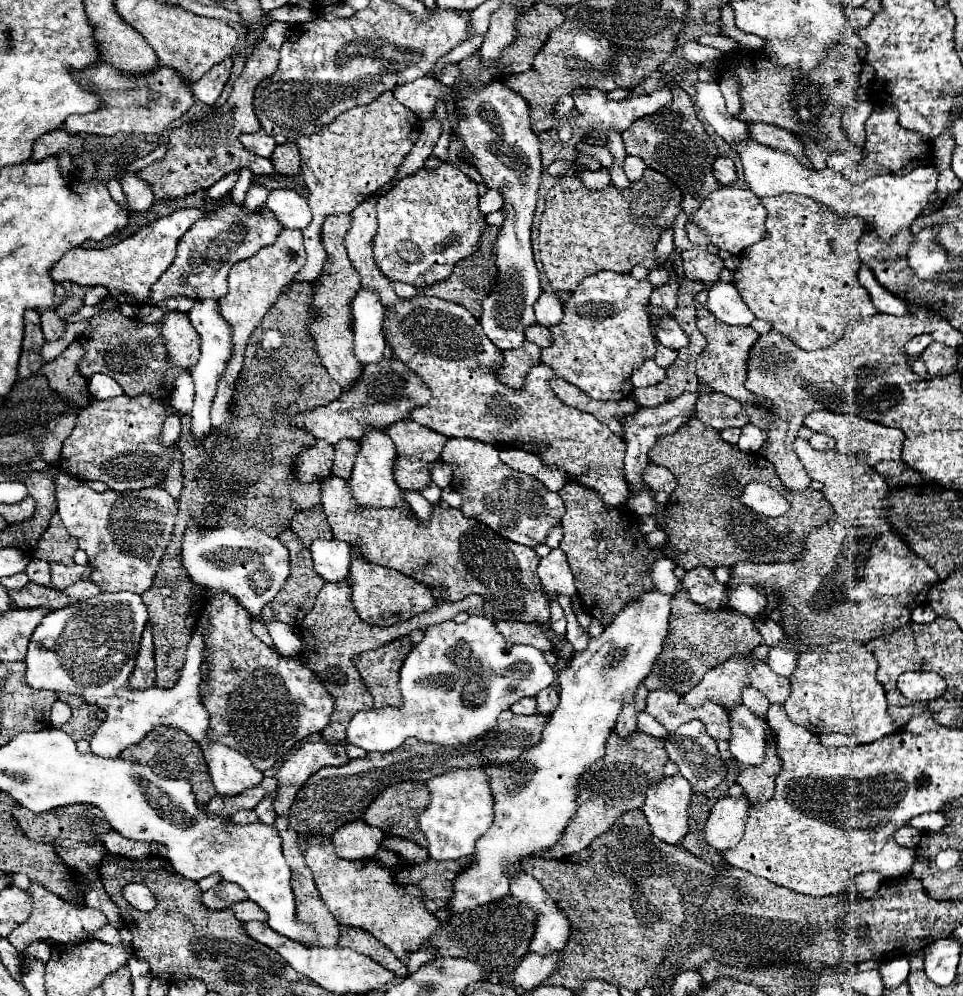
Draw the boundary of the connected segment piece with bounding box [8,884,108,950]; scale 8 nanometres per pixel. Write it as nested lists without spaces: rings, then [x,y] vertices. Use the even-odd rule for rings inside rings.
[[[32,884],[32,886],[28,888],[28,892],[30,892],[32,908],[34,908],[34,910],[32,910],[32,916],[30,916],[24,924],[20,924],[20,926],[8,936],[10,944],[12,944],[14,948],[18,948],[18,950],[28,948],[28,946],[30,946],[32,942],[36,942],[36,940],[54,940],[54,942],[58,942],[58,944],[64,944],[64,942],[66,942],[66,944],[82,942],[82,938],[84,938],[86,932],[94,932],[94,930],[98,930],[98,928],[102,928],[102,926],[108,924],[108,920],[106,920],[106,916],[104,916],[102,912],[96,912],[94,908],[88,908],[88,906],[70,904],[70,902],[62,900],[60,896],[48,892],[48,890],[42,888],[40,884]]]

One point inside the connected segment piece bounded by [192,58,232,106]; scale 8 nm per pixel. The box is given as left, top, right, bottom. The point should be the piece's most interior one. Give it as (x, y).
(207, 89)

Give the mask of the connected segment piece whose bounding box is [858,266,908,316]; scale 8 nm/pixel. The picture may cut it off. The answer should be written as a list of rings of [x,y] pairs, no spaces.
[[[864,266],[860,267],[860,272],[858,272],[858,280],[860,284],[868,290],[874,306],[878,308],[878,312],[882,314],[894,314],[894,316],[902,316],[908,312],[906,304],[902,300],[898,300],[896,296],[892,296],[890,292],[886,292],[886,288],[882,288],[876,280],[874,280],[874,274],[868,272],[868,268]]]

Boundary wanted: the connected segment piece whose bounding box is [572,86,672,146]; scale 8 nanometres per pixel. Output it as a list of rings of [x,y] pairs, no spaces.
[[[576,88],[572,92],[574,104],[576,104],[576,126],[578,130],[584,134],[584,138],[590,138],[594,146],[606,146],[608,144],[608,132],[616,130],[616,132],[624,132],[630,128],[630,124],[642,116],[654,114],[656,110],[668,106],[672,102],[672,92],[666,90],[658,90],[646,96],[636,96],[636,98],[626,98],[626,100],[610,100],[606,96],[606,92],[598,90],[598,88]]]

